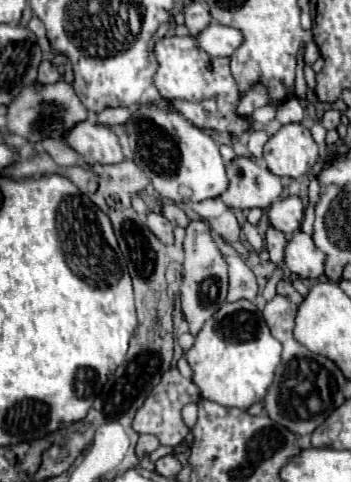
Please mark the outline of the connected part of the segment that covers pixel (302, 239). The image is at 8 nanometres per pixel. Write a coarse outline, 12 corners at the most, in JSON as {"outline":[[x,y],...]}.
{"outline":[[297,232],[285,248],[287,268],[301,278],[325,274],[325,254]]}

